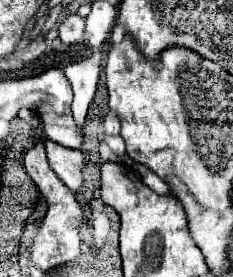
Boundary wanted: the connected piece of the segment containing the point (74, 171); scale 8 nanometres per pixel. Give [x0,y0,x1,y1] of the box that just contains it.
[46,141,82,189]

